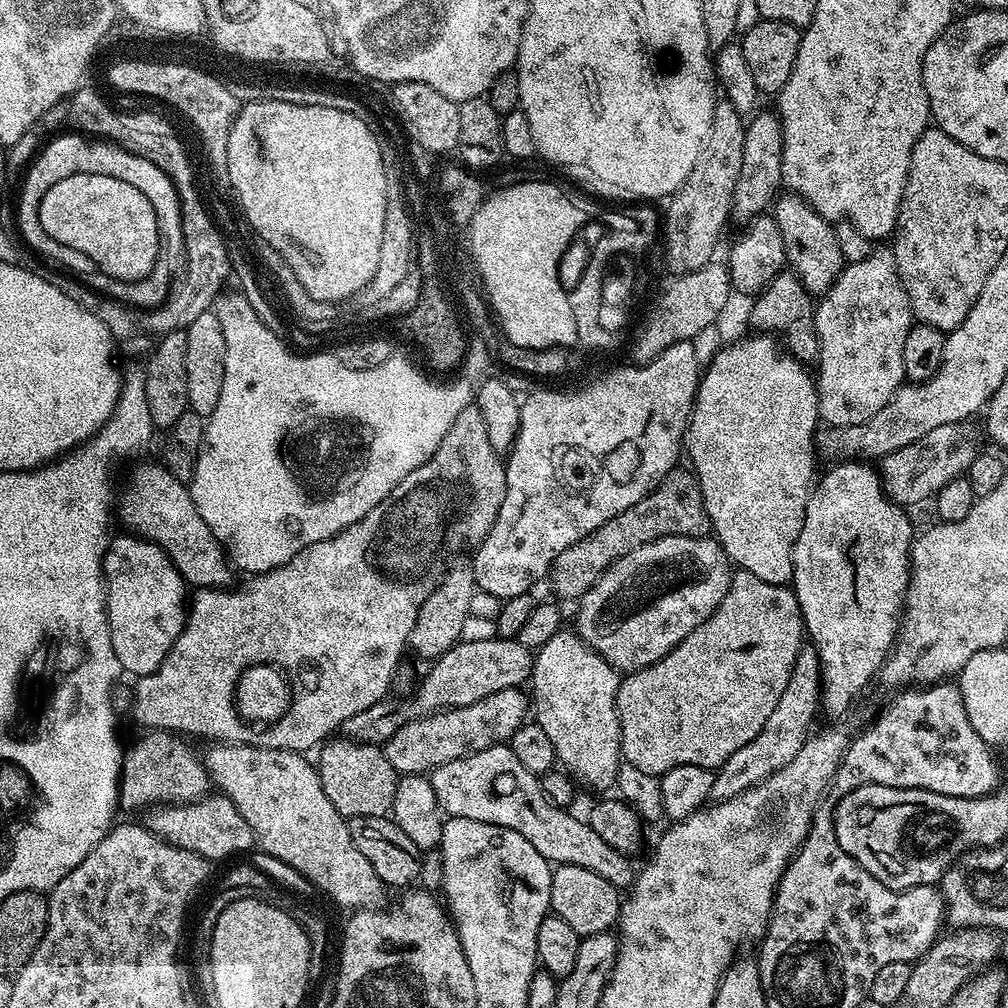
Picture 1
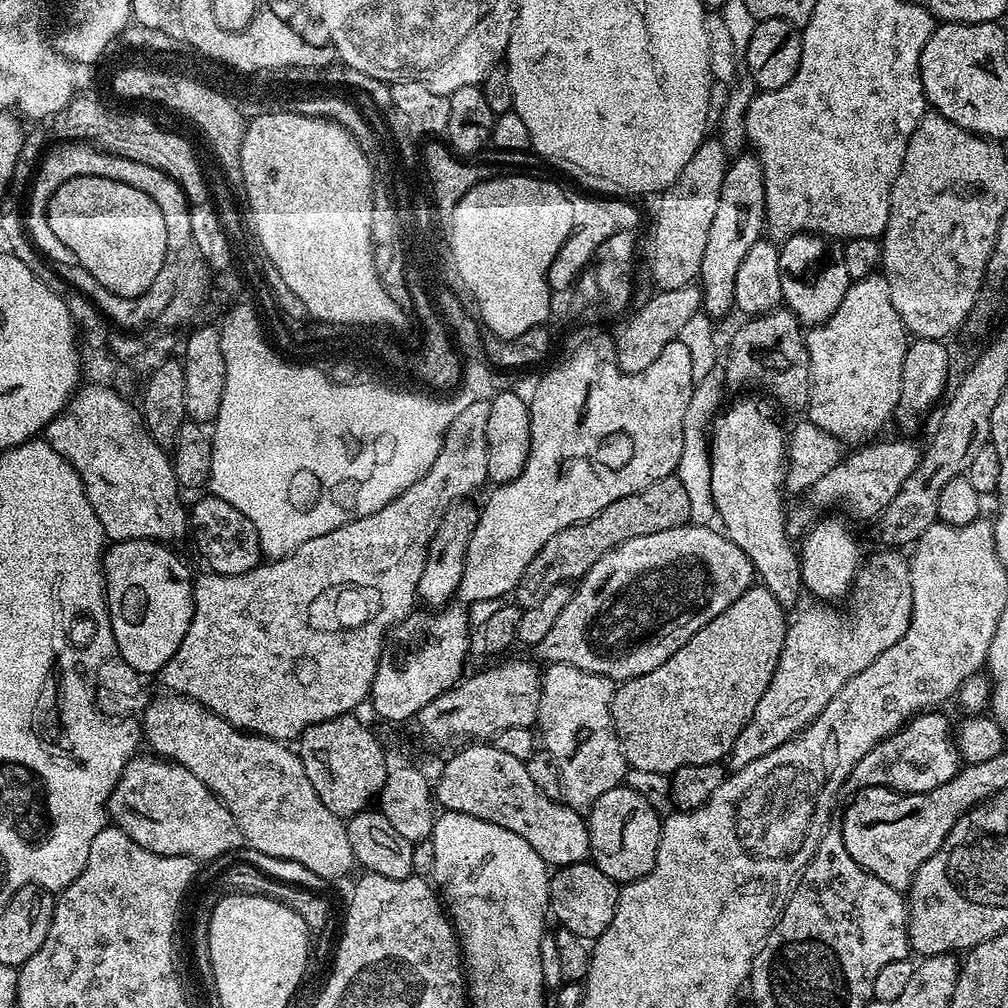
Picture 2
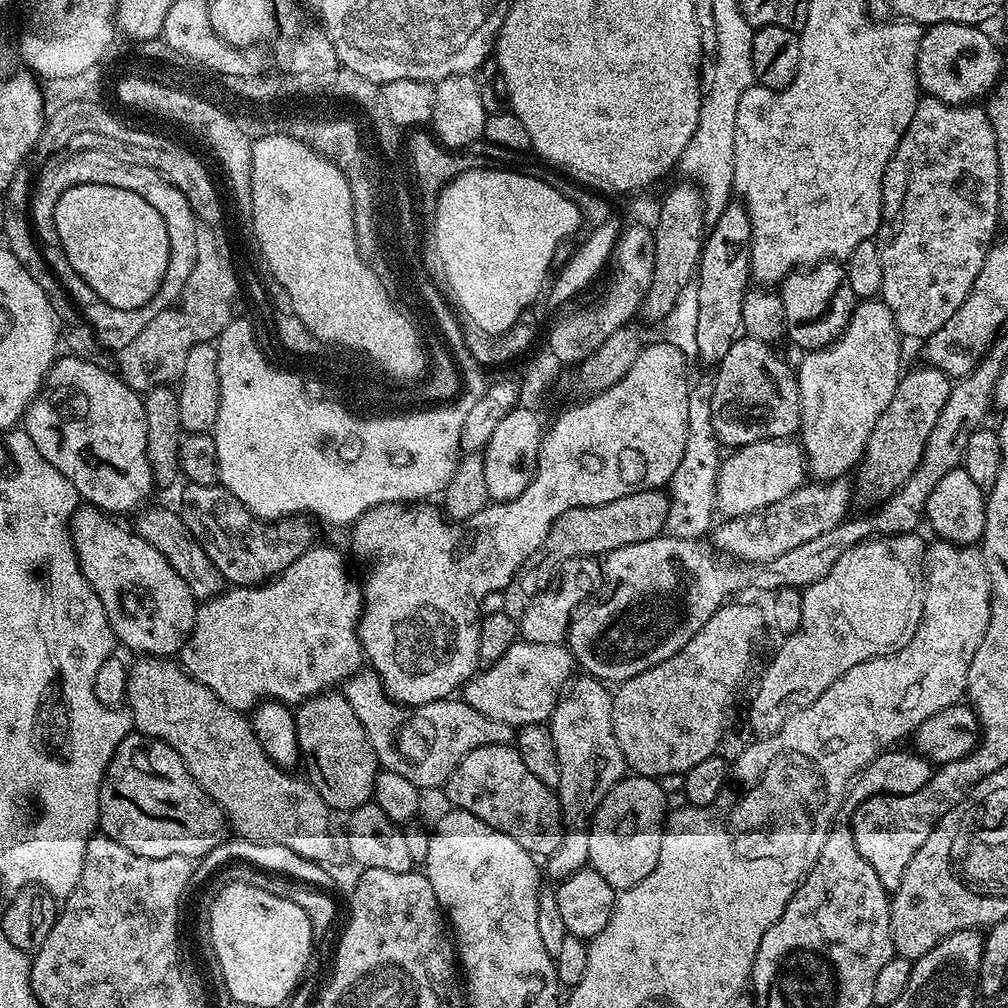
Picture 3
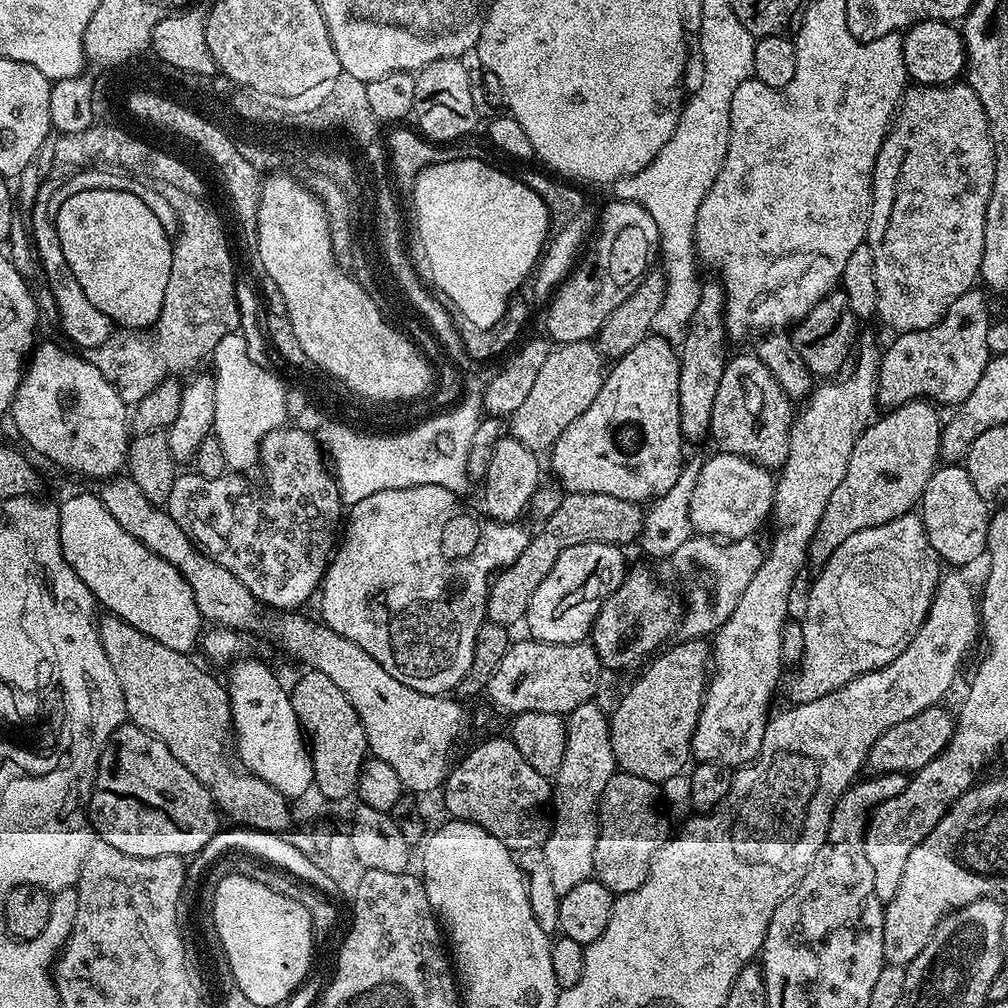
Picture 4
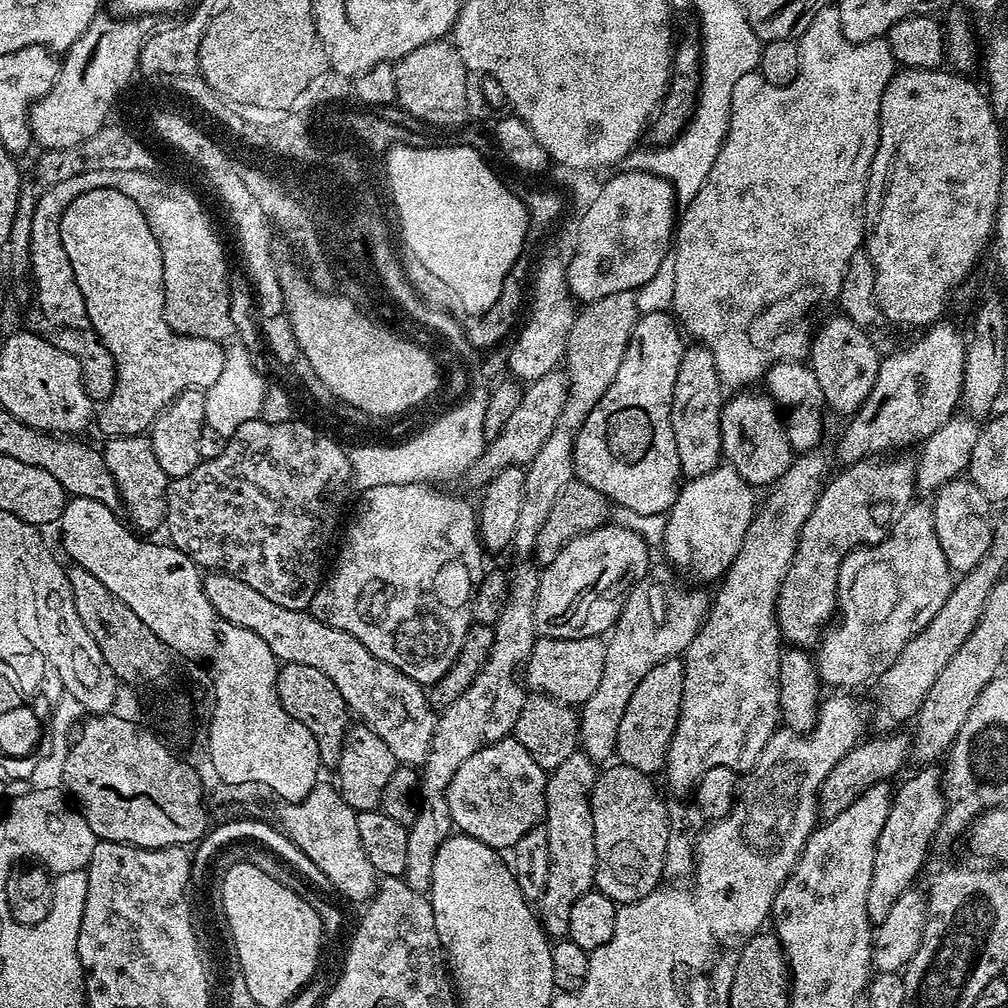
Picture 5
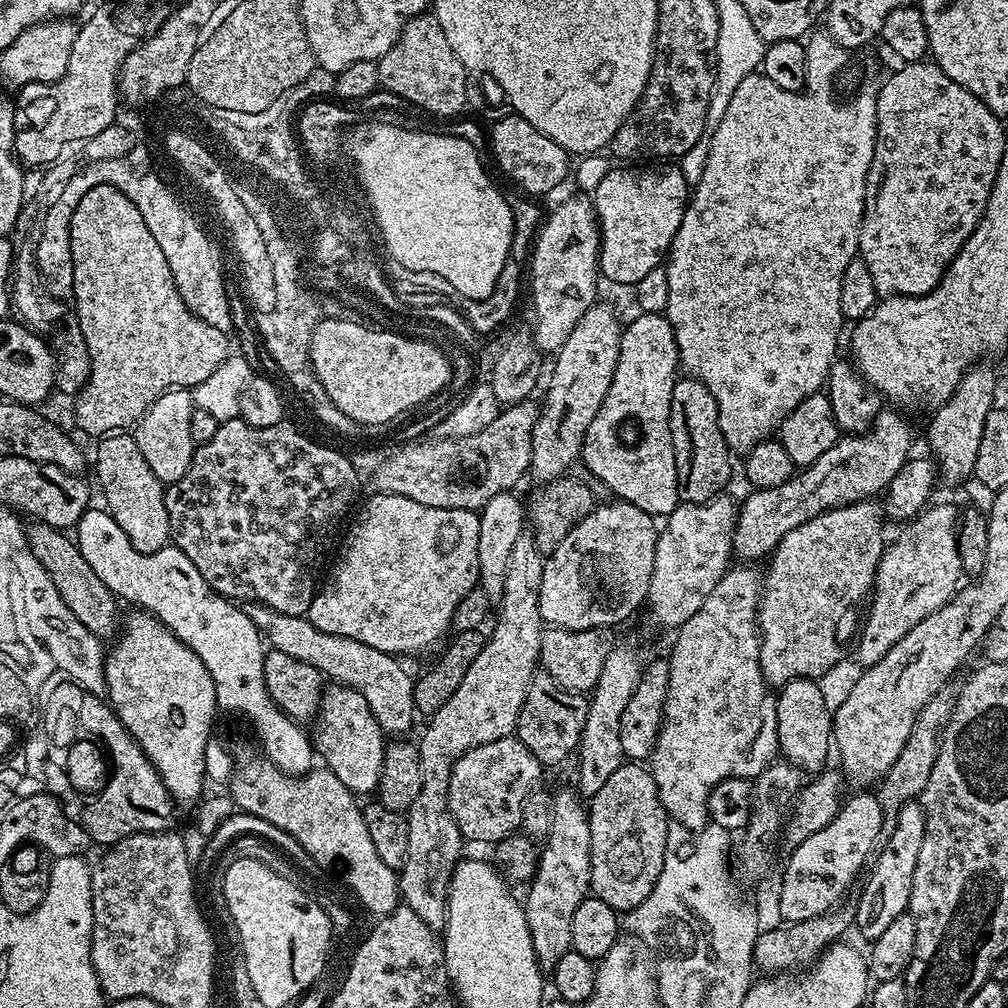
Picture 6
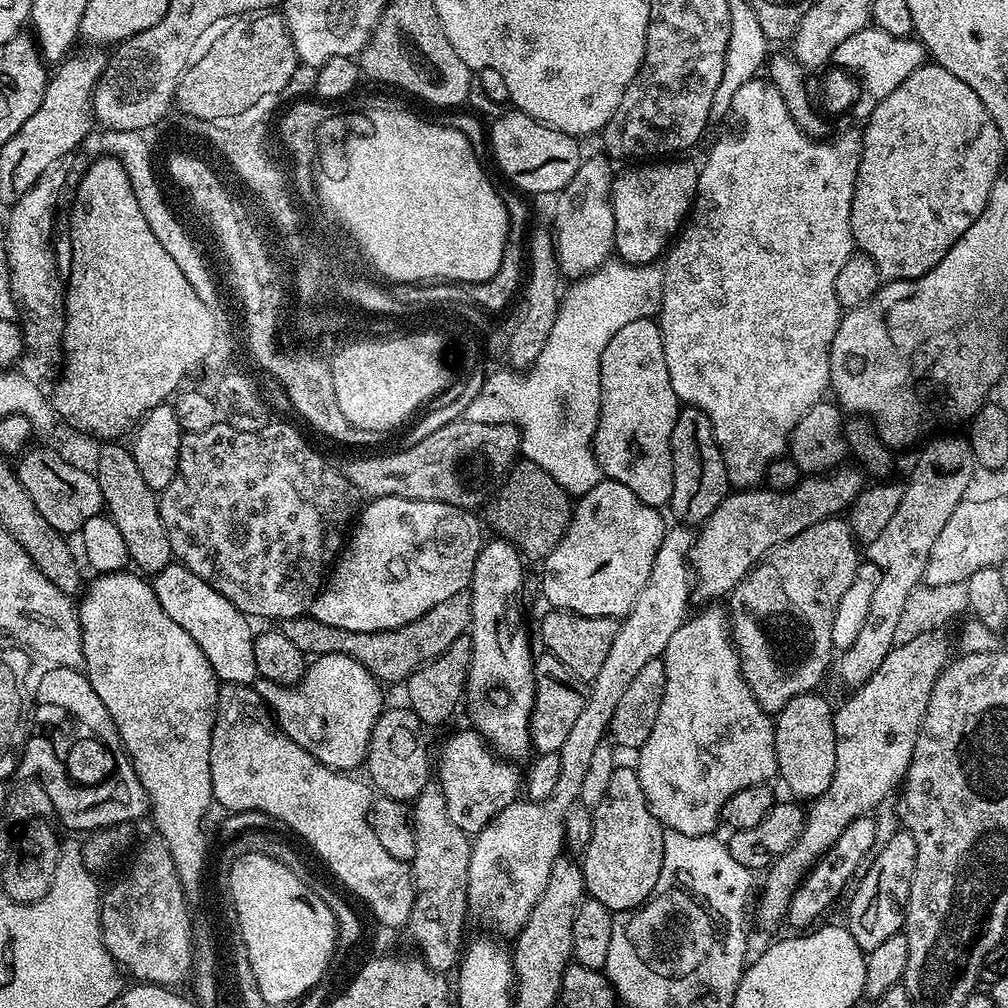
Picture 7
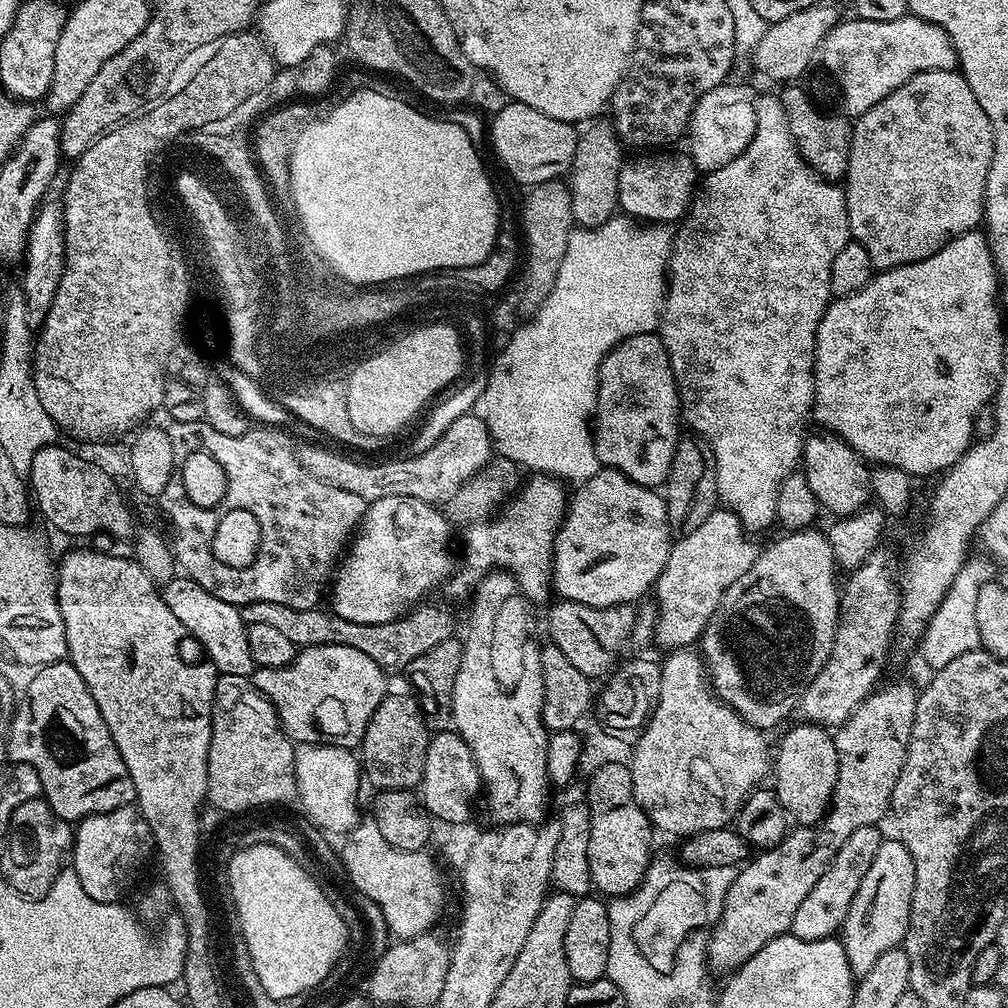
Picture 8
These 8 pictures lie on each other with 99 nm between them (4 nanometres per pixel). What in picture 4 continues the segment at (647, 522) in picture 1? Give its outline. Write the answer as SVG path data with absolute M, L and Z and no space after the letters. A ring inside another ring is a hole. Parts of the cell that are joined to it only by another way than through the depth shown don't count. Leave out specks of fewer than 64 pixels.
M567 493L561 499L558 510L554 510L554 514L550 514L550 518L537 527L540 529L536 533L534 531L531 533L526 550L522 550L522 554L518 554L518 558L507 568L499 569L495 573L494 579L488 585L486 619L495 624L501 624L506 629L511 629L513 627L512 624L518 623L519 620L521 623L528 615L530 598L534 598L534 590L538 590L538 586L542 583L542 578L546 578L546 574L550 574L550 570L554 570L554 562L558 562L558 554L562 554L562 550L570 550L570 546L578 546L586 542L628 546L631 540L633 543L639 537L644 515L645 509L635 500L614 498L610 494Z

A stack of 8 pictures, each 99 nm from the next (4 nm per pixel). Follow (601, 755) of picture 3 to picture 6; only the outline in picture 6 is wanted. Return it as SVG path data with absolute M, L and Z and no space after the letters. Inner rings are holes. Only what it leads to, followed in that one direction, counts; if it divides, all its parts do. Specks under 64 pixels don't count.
M575 791L572 792L560 792L552 796L552 817L543 841L544 848L542 844L538 852L536 875L527 885L528 897L523 897L522 900L526 926L530 926L534 954L544 970L551 970L558 958L570 951L570 926L574 919L574 910L578 910L578 902L589 896L592 886L590 822L581 797Z

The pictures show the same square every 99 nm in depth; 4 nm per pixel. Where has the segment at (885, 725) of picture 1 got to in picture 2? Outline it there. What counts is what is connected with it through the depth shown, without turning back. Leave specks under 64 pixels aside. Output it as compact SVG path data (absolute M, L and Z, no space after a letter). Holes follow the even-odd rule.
M929 710L912 717L897 732L890 734L870 754L854 766L848 775L847 787L894 788L898 792L929 792L954 778L962 767L960 752L956 748L954 728L943 716L943 711Z

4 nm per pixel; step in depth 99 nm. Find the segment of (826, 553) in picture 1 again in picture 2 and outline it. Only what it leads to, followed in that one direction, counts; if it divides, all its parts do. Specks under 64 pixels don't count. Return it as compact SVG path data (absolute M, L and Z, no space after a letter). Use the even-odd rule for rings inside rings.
M829 515L821 518L804 533L798 555L805 589L813 592L820 602L836 602L839 596L847 597L853 587L856 573L862 567L860 544L852 533L852 528L844 520ZM829 519L829 520L828 520Z

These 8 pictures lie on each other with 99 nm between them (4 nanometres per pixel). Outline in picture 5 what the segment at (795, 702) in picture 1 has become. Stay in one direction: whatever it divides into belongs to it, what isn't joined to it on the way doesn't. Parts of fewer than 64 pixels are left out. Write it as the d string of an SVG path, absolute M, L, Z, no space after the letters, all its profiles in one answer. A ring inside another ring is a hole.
M913 502L902 514L902 518L898 518L898 522L889 528L885 540L856 548L842 562L836 587L836 628L829 627L821 635L814 652L816 670L820 673L821 681L825 685L833 684L836 690L856 690L852 688L860 688L868 683L871 685L879 680L881 674L894 666L906 642L917 636L932 621L934 614L942 610L946 598L952 593L953 583L953 569L946 562L946 554L942 554L942 546L938 546L932 504Z

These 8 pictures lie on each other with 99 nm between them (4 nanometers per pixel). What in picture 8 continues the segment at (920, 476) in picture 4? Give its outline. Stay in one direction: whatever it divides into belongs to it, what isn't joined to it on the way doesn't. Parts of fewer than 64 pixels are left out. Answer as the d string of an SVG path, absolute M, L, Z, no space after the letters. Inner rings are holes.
M810 527L803 532L788 532L765 552L763 549L754 566L722 594L718 610L714 610L698 641L698 651L708 670L713 692L750 726L761 730L769 730L797 711L806 686L814 682L834 646L836 630L842 620L834 550L827 535L816 531Z

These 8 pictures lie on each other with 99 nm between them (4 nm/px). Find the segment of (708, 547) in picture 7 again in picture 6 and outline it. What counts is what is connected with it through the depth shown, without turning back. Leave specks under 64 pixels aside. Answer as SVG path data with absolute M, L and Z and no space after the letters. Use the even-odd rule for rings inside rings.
M880 411L868 431L841 435L840 439L834 442L834 446L830 446L830 450L822 454L822 458L797 471L786 482L782 482L782 486L749 491L749 496L745 498L744 504L742 500L736 514L736 533L732 535L732 552L740 555L744 559L741 561L744 562L756 562L752 560L760 559L763 561L765 557L775 552L782 538L786 538L790 530L802 526L802 522L810 522L810 518L818 518L818 514L828 512L831 508L841 508L844 504L853 504L855 500L879 497L912 455L912 428L908 425L907 418L900 412Z

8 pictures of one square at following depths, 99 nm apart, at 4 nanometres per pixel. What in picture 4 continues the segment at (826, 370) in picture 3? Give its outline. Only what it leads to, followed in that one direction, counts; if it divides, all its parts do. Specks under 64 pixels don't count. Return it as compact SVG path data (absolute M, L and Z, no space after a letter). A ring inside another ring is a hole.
M863 344L859 345L854 363L847 369L848 374L842 380L836 378L831 382L817 383L803 405L805 408L801 412L799 409L798 415L793 419L790 454L775 477L776 493L772 499L771 519L776 520L780 529L772 540L772 549L767 549L762 566L758 566L754 578L750 578L750 584L746 586L738 606L734 606L726 623L716 629L716 641L713 639L710 644L710 675L704 690L704 704L700 708L700 717L692 735L692 754L697 761L715 762L729 770L735 770L751 764L760 753L764 731L770 719L768 707L772 704L772 695L775 694L776 683L780 680L782 630L789 619L788 599L791 598L792 587L796 584L796 575L808 560L808 547L818 530L818 522L826 510L826 502L830 502L830 494L834 494L834 490L838 490L838 486L842 486L846 478L846 466L850 462L850 454L854 454L856 439L868 429L877 415L876 383L882 352L872 344Z

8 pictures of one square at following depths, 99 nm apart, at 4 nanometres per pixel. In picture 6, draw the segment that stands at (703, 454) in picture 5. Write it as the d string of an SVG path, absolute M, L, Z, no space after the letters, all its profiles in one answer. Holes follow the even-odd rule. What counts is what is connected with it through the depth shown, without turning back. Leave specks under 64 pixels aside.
M677 379L670 398L670 438L674 446L681 501L686 504L704 504L721 495L732 476L733 457L720 429L718 402L714 402L714 394L706 390L702 381Z

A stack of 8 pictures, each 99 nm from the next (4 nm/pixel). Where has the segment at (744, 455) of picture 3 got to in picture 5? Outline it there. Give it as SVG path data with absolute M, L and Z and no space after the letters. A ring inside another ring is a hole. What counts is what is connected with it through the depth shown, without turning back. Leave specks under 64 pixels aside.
M721 466L710 470L710 474L704 474L702 476L693 476L677 491L676 501L672 503L672 507L668 509L666 513L667 520L665 522L665 538L662 545L662 551L665 552L667 563L671 565L677 573L683 574L685 572L688 576L693 576L696 580L713 580L713 582L719 581L723 577L724 573L727 572L728 568L734 562L734 558L738 558L738 550L742 546L742 538L746 538L746 530L750 526L753 516L756 515L756 509L758 507L758 496L754 493L753 485L747 484L731 466Z

